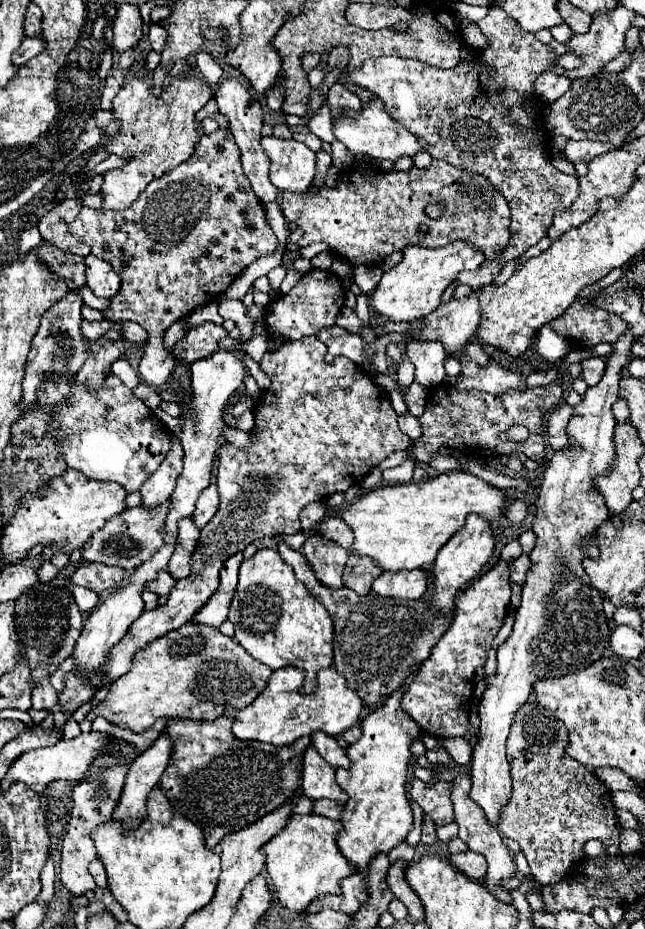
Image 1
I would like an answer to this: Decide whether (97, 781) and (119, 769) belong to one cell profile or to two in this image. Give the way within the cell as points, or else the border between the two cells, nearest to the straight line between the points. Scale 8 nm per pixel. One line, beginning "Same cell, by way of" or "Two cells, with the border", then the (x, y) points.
Same cell, by way of (108, 774)

